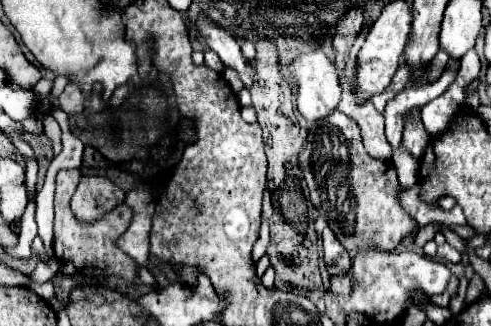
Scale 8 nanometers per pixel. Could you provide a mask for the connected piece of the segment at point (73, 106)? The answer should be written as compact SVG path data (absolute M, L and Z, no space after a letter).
M67 83L65 91L59 97L59 107L69 115L83 111L83 95L81 95L81 87L77 83Z

